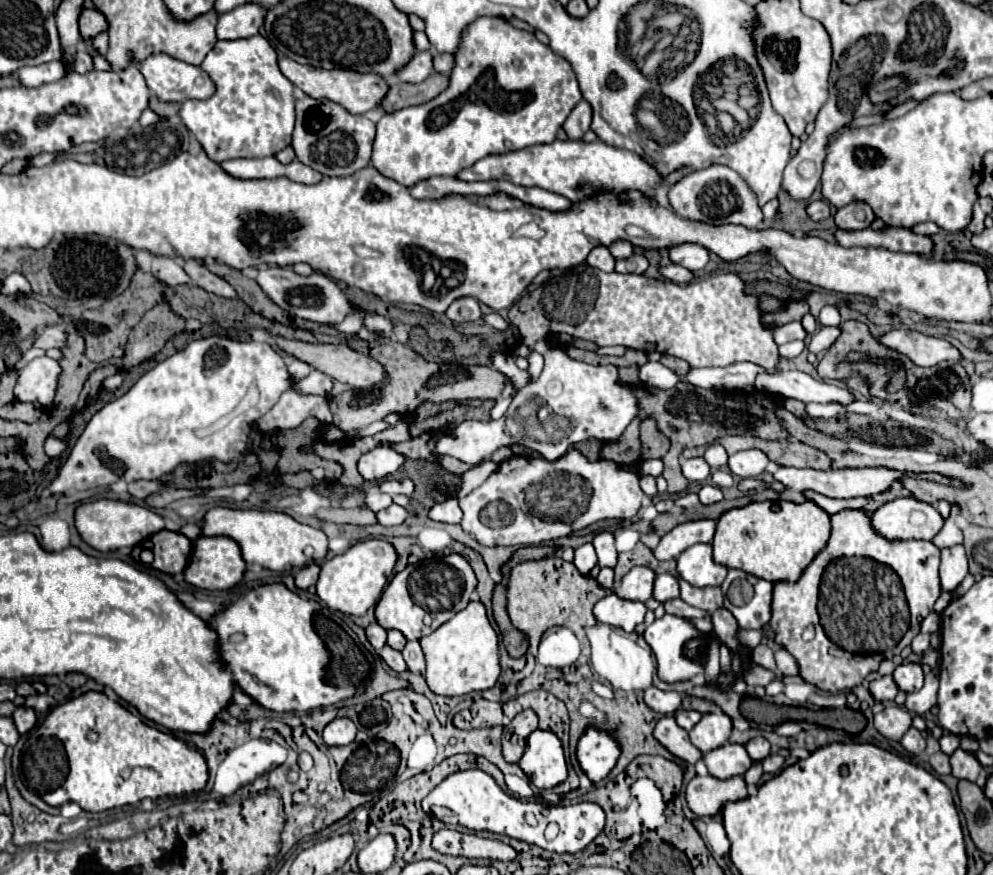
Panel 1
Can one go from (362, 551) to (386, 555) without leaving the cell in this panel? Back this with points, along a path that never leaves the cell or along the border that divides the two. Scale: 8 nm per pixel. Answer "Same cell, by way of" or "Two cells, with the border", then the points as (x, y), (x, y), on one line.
Same cell, by way of (375, 558)

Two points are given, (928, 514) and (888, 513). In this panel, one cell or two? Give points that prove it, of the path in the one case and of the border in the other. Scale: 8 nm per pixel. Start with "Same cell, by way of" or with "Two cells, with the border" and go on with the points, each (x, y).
Same cell, by way of (925, 509), (916, 507)

